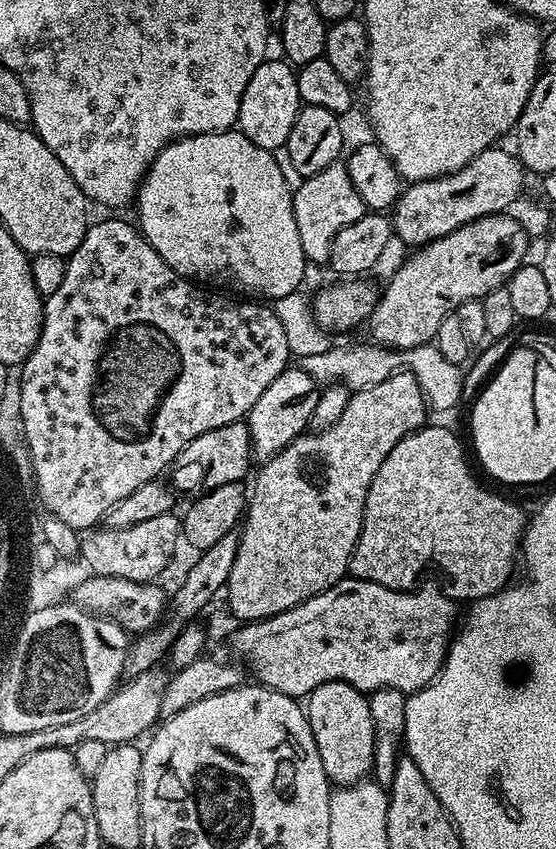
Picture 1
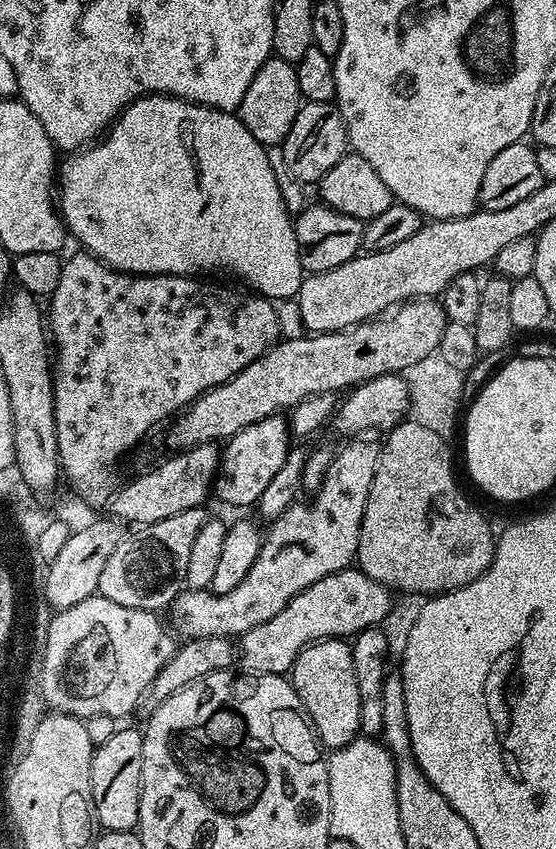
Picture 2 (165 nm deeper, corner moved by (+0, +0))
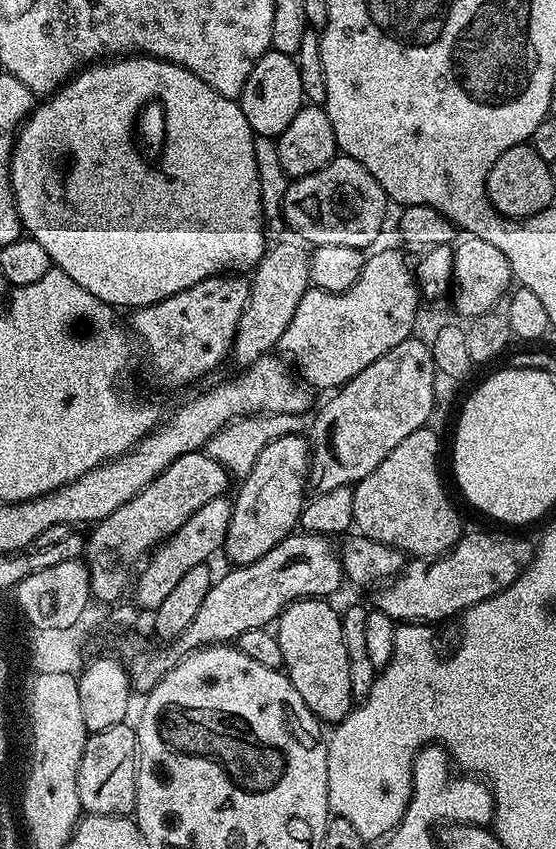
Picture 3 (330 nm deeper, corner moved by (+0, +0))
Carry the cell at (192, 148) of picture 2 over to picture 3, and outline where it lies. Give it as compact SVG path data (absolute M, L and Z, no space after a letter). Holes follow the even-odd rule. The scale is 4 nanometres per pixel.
M129 54L90 64L80 69L78 78L69 80L57 92L37 103L32 115L21 124L16 133L16 145L12 147L12 193L23 231L46 249L53 265L70 274L82 290L90 290L94 298L111 304L116 310L135 310L162 302L170 298L170 294L190 290L190 286L211 276L247 273L255 269L266 251L258 162L254 162L254 133L250 122L246 122L246 114L242 114L233 97L218 94L218 90L206 86L198 74L157 56Z

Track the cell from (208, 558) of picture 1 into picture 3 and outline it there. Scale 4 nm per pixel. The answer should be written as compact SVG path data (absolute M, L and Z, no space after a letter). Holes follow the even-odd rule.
M417 338L403 340L394 350L386 350L378 362L370 362L362 374L358 374L350 382L335 389L332 396L320 408L320 413L310 420L310 463L308 466L308 488L319 494L354 486L362 478L366 478L414 430L425 427L437 407L435 396L435 378L437 376L431 347Z

